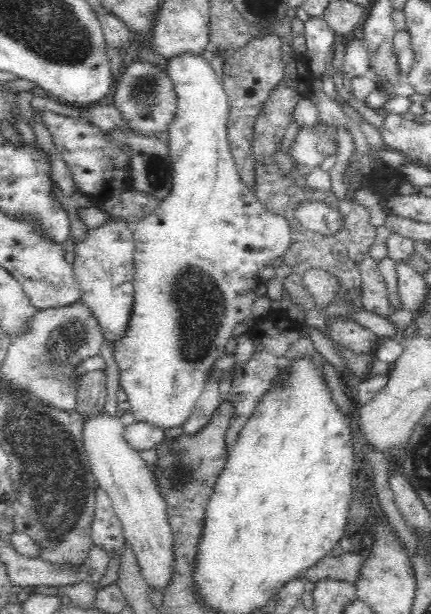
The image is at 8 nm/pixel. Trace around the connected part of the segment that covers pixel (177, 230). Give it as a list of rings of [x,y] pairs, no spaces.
[[[184,54],[181,57],[170,57],[168,70],[169,78],[172,80],[174,90],[177,96],[177,107],[172,122],[168,125],[168,149],[174,172],[172,172],[172,192],[166,200],[162,200],[152,214],[145,216],[142,220],[133,224],[133,239],[135,244],[134,253],[134,308],[130,318],[130,330],[126,332],[126,338],[122,338],[114,346],[115,362],[119,368],[119,384],[126,393],[127,400],[131,404],[131,411],[134,413],[137,421],[145,422],[162,430],[172,430],[180,428],[190,418],[194,412],[198,397],[205,389],[207,382],[207,372],[212,364],[225,356],[226,344],[230,342],[234,328],[244,322],[244,320],[253,318],[252,308],[258,294],[256,290],[259,287],[258,270],[263,266],[270,265],[272,260],[282,257],[288,250],[292,240],[292,232],[289,222],[281,216],[270,214],[266,211],[264,205],[256,198],[253,189],[249,189],[240,178],[238,169],[231,152],[228,139],[227,120],[230,112],[227,94],[223,89],[221,80],[216,76],[216,72],[210,64],[201,56],[193,54]]]

